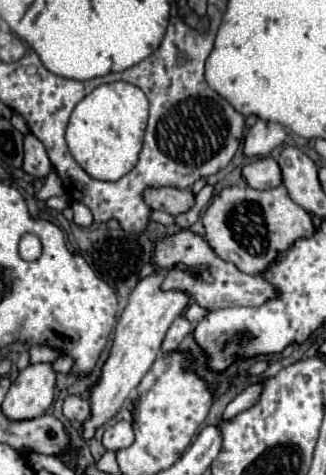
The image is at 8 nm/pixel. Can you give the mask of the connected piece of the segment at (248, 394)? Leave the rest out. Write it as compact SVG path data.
M258 383L258 385L250 385L250 387L246 387L228 407L226 407L226 411L224 411L224 419L232 419L234 415L238 415L240 411L246 411L246 409L250 409L256 401L258 401L258 395L260 395L260 391L262 391L262 385Z

